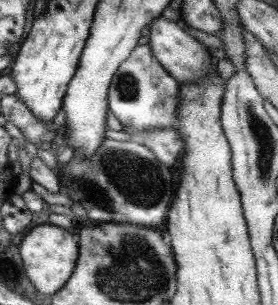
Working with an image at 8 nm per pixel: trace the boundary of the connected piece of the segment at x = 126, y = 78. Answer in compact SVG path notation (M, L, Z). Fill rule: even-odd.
M148 44L139 45L131 56L123 61L115 72L114 81L109 90L111 113L127 129L135 129L135 133L175 127L178 123L180 100L180 84L158 63L158 59L154 57Z

